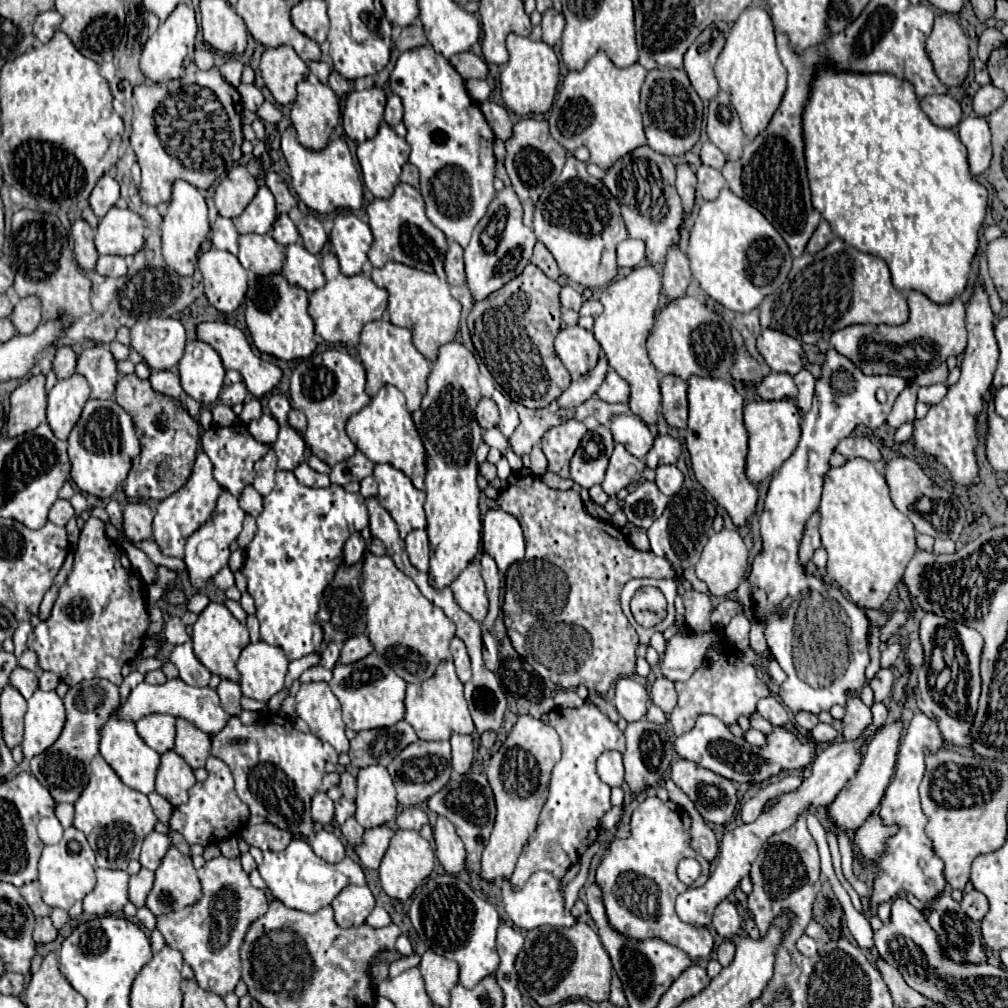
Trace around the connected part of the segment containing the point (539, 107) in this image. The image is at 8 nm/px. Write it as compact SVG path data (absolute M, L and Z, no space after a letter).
M510 34L508 40L508 52L510 60L502 68L500 74L500 88L502 88L502 100L508 110L512 110L516 116L530 116L530 114L544 114L552 108L558 80L560 80L560 64L554 54L554 50L544 42L534 42L530 38Z

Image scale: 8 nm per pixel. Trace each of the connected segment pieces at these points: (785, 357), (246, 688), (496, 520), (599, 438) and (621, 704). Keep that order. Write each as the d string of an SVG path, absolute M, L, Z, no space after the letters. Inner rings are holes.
M770 328L762 330L758 336L758 350L774 372L786 372L794 376L804 368L804 348L796 338L788 334Z
M262 640L250 642L242 650L236 666L240 670L242 694L246 698L268 702L284 688L288 658L278 646L270 646Z
M500 508L484 516L482 550L494 558L498 572L504 574L514 562L524 558L524 536L518 520Z
M606 426L590 430L570 460L570 478L586 490L594 484L602 484L612 450L614 440Z
M620 678L616 682L614 706L624 720L628 722L642 720L646 714L646 704L648 704L648 692L640 682L632 678Z

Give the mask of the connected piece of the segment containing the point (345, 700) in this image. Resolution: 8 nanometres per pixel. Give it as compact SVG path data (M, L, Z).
M374 652L366 658L352 664L336 664L332 670L332 680L328 682L330 690L342 704L342 718L348 728L354 732L386 728L404 718L404 690L406 682L388 668L388 664L378 658Z

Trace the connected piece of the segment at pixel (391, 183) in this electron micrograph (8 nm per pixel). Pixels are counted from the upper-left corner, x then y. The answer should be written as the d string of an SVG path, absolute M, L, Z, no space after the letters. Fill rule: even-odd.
M380 124L378 134L358 144L358 162L364 186L376 198L392 196L392 188L400 182L400 170L408 162L410 146L400 138L392 126Z

